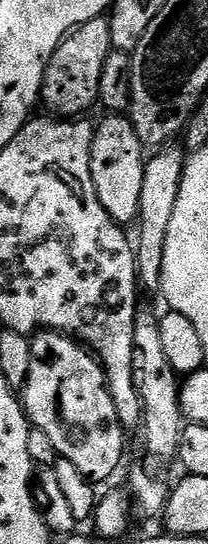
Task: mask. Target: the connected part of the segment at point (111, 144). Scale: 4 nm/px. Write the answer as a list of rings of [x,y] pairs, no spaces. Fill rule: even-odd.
[[[110,114],[107,120],[97,121],[94,141],[90,144],[90,169],[100,206],[118,224],[130,226],[138,219],[140,210],[140,186],[144,186],[144,166],[146,160],[144,145],[136,134],[132,122],[125,115]]]

